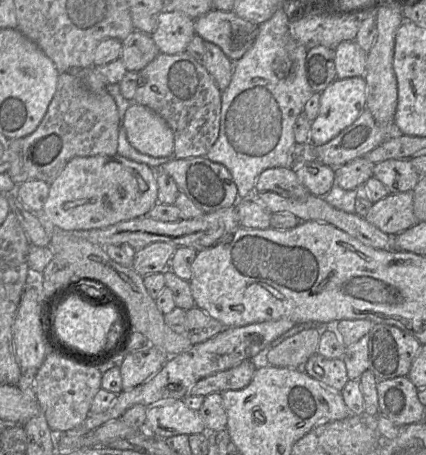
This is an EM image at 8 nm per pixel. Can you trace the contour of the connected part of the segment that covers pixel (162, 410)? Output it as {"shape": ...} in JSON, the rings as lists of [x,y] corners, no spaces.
{"shape":[[[164,400],[149,406],[145,431],[161,439],[206,433],[199,412],[189,409],[183,400]]]}

